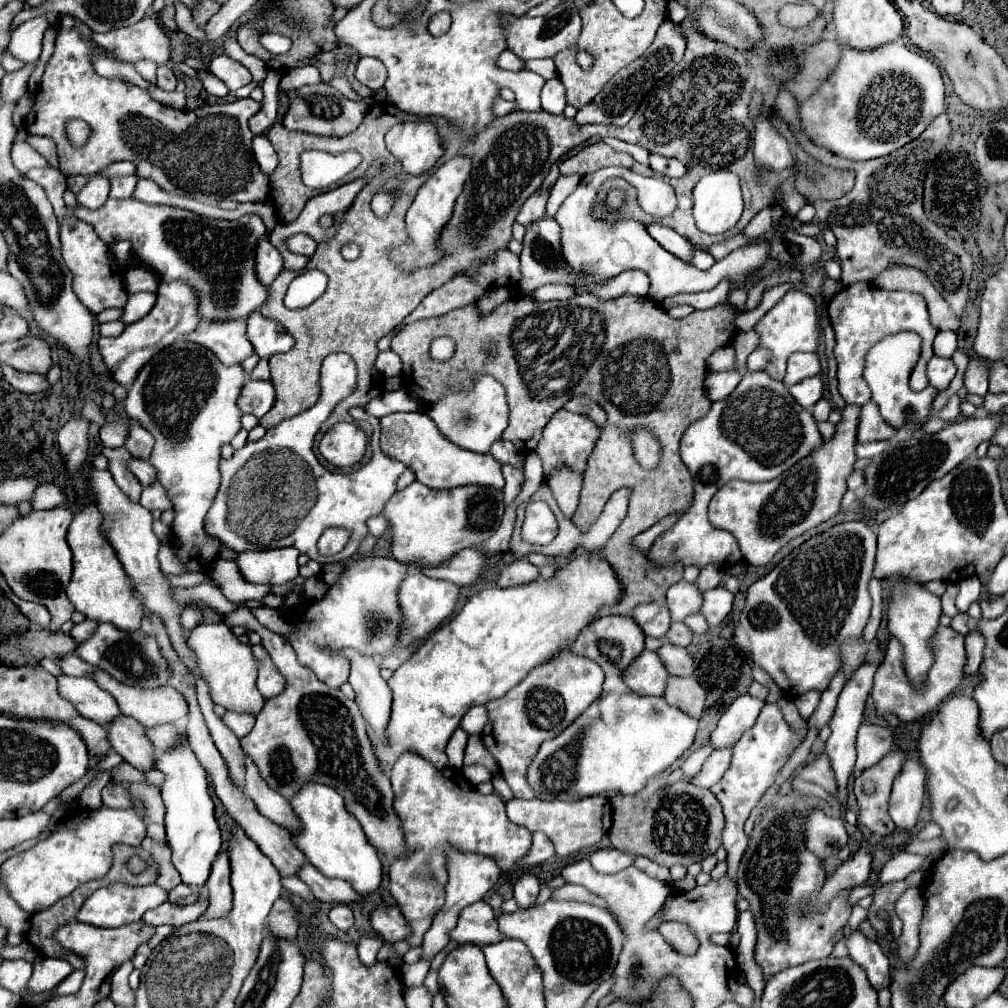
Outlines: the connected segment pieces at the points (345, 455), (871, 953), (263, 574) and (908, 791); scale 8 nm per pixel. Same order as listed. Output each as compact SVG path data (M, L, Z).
M337 423L323 435L319 451L335 467L353 467L367 449L367 437L363 439L363 435L355 423Z
M853 931L847 939L847 947L849 957L867 971L867 979L875 991L889 987L889 959L877 941L867 939L861 931Z
M285 547L265 551L243 551L233 561L247 583L285 585L299 575L297 557L297 549Z
M909 755L901 773L893 783L889 799L889 815L901 833L909 833L917 825L919 811L925 797L925 767L913 755Z

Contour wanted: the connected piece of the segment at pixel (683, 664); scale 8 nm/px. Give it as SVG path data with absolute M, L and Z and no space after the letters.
M663 643L657 649L657 655L661 657L661 661L665 663L665 669L671 675L683 675L685 677L685 675L693 673L693 659L683 647L677 647L673 643Z

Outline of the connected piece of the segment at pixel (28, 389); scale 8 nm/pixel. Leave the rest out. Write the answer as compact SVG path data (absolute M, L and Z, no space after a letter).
M3 365L3 377L13 389L17 389L21 393L41 393L41 391L49 389L49 381L45 375L21 373L21 371L15 371L13 367L7 367L7 365Z

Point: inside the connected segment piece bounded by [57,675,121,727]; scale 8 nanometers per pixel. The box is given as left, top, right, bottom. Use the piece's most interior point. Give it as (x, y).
(91, 701)

